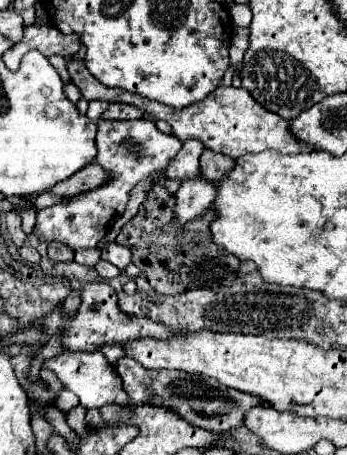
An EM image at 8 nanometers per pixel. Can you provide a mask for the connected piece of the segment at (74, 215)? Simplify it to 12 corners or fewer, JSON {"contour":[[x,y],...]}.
{"contour":[[152,119],[100,121],[100,187],[36,215],[32,235],[92,249],[132,189],[182,147]]}

